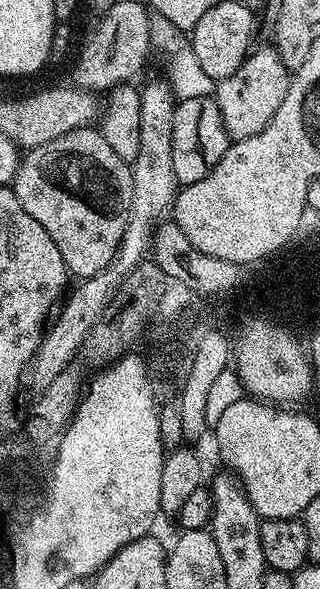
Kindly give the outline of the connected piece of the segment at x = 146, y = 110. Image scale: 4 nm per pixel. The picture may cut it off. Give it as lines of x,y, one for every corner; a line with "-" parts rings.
164,79
150,82
139,92
139,148
137,158
131,163
132,210
128,216
120,250
107,267
98,271
98,275
83,278
77,284
80,286
71,290
72,298
70,293
63,302
64,307
62,305
59,308
54,319
56,323
53,327
51,324
50,331
45,332
40,338
40,345
36,354
32,356
32,364
26,374
27,384
32,384
36,391
50,387
50,383
54,383
54,379
58,379
58,375
62,375
62,371
73,364
74,358
80,352
80,344
86,339
89,331
101,321
120,284
149,256
153,233
160,228
160,222
173,212
176,204
178,182
174,175
174,113
178,98
168,81

